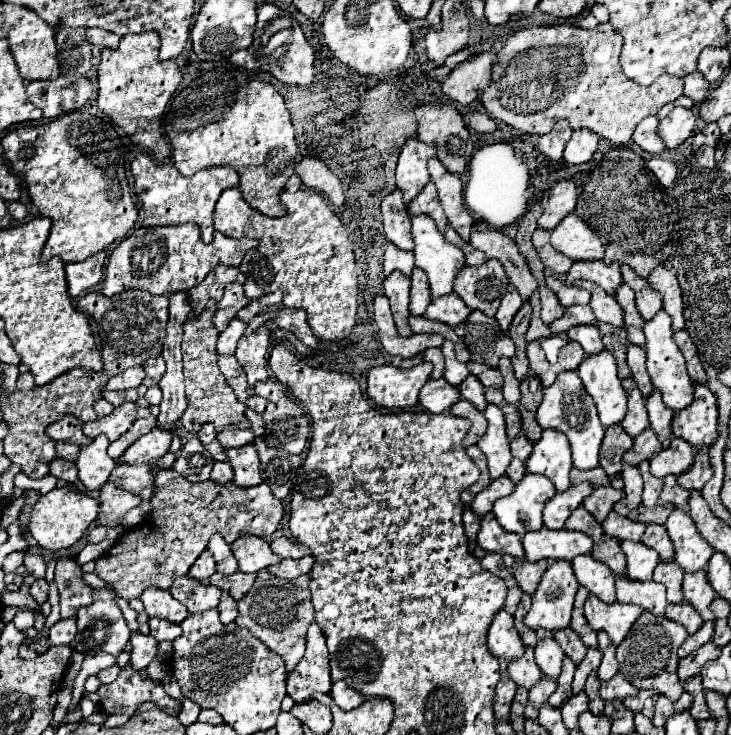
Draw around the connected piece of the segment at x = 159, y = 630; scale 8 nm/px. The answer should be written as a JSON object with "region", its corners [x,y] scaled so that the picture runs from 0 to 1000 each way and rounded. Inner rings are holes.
{"region":[[[204,841],[204,857],[207,857],[207,865],[215,871],[215,873],[223,873],[223,871],[239,871],[245,863],[248,863],[248,854],[245,849],[228,849],[228,844],[212,844],[212,841]]]}

